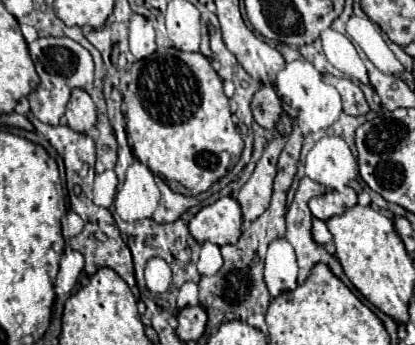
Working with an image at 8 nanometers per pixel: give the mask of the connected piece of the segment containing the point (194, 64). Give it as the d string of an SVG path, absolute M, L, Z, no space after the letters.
M174 47L156 51L154 55L136 61L130 69L130 83L124 91L126 103L126 131L134 139L134 155L144 159L146 167L162 177L166 185L182 195L198 195L212 183L222 179L230 167L234 167L242 155L244 143L232 123L228 97L222 91L222 79L212 69L210 61L202 53L184 53Z

